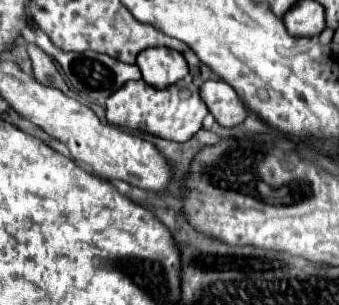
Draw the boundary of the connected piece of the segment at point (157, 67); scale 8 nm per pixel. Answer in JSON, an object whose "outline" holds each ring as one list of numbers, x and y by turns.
{"outline":[[147,48,139,52,137,66,143,80,155,88,167,88,185,78,187,62,181,52,171,48]]}

